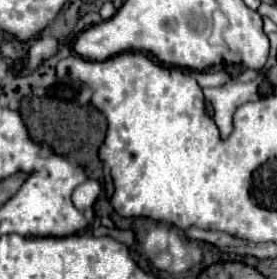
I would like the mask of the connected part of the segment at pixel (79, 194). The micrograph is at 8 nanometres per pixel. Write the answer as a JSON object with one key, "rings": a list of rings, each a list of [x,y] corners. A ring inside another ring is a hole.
{"rings":[[[86,180],[86,182],[82,182],[82,184],[74,190],[72,202],[74,202],[74,206],[76,206],[78,210],[84,210],[84,208],[88,208],[88,206],[94,204],[94,200],[98,198],[98,194],[100,194],[100,184],[98,184],[96,180]]]}

